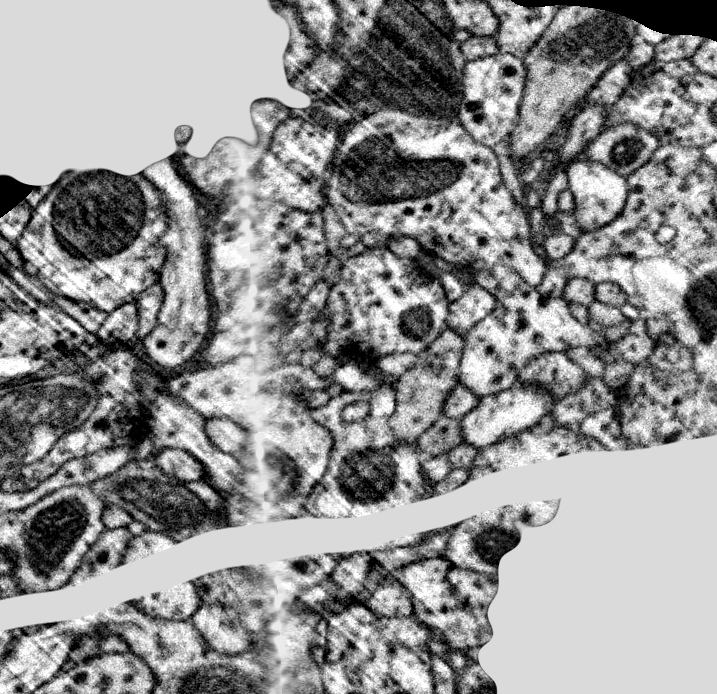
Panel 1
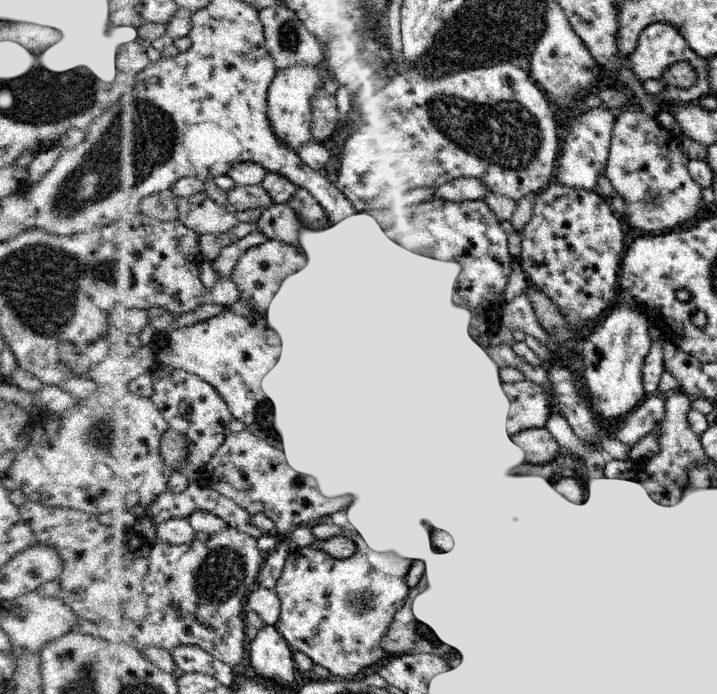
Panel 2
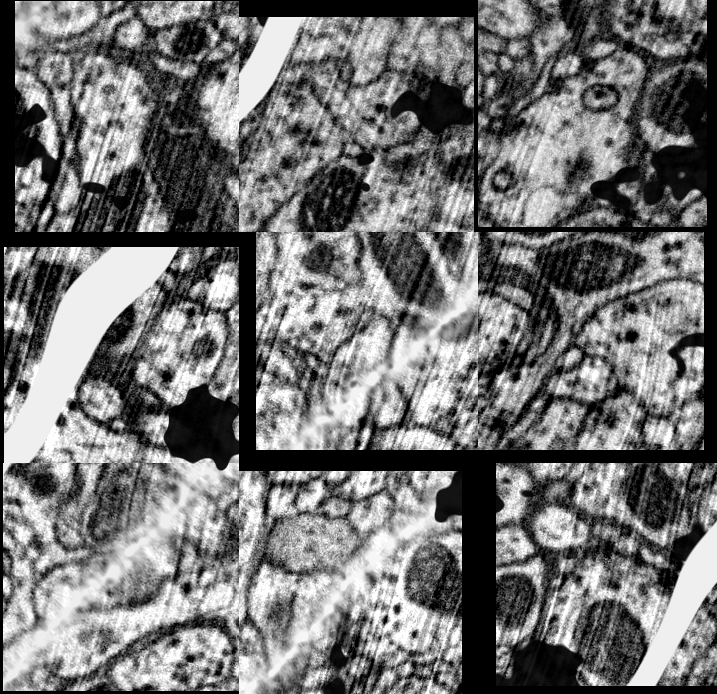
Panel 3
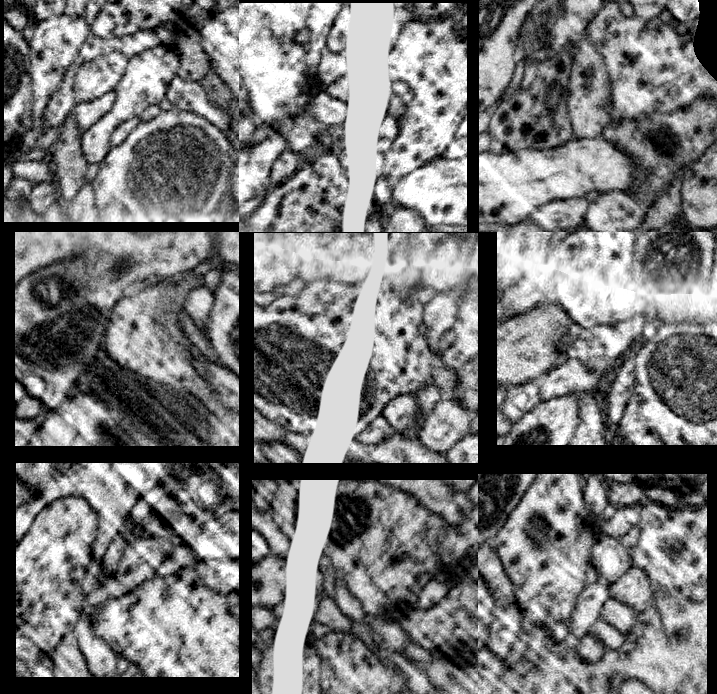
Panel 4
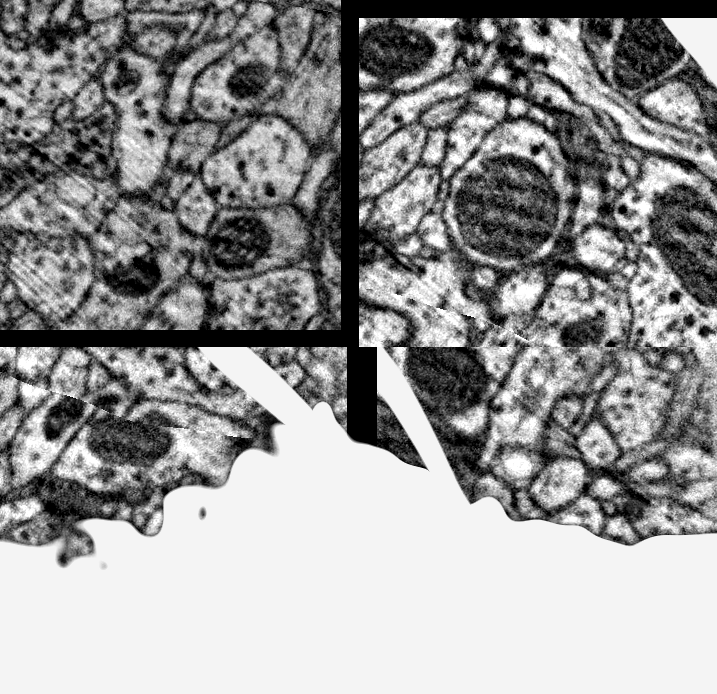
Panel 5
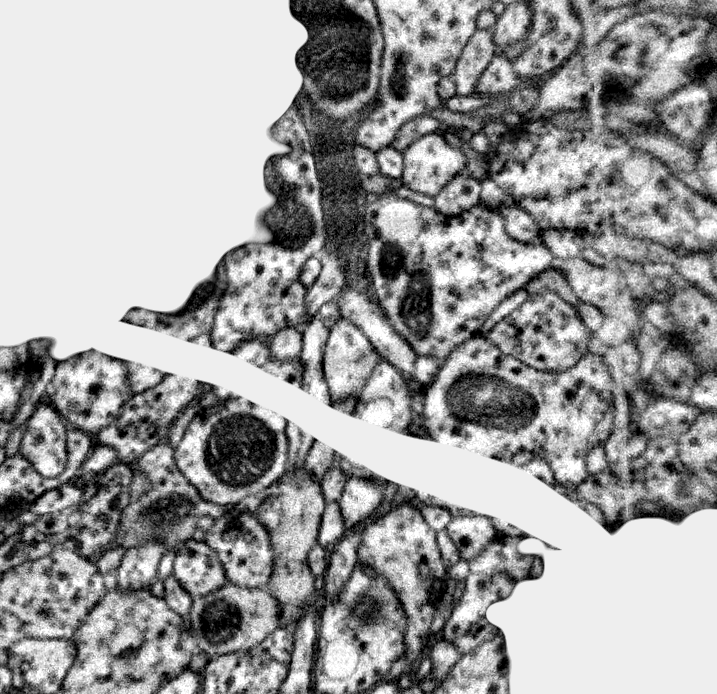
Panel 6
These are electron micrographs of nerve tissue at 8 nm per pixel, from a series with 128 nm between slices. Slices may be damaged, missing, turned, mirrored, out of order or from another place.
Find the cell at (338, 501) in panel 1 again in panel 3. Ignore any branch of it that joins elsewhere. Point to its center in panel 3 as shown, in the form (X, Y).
(271, 588)

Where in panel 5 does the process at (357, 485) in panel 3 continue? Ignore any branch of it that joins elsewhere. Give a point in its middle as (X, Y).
(65, 378)

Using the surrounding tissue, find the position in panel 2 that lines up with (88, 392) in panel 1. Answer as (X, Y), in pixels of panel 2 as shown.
(682, 453)

